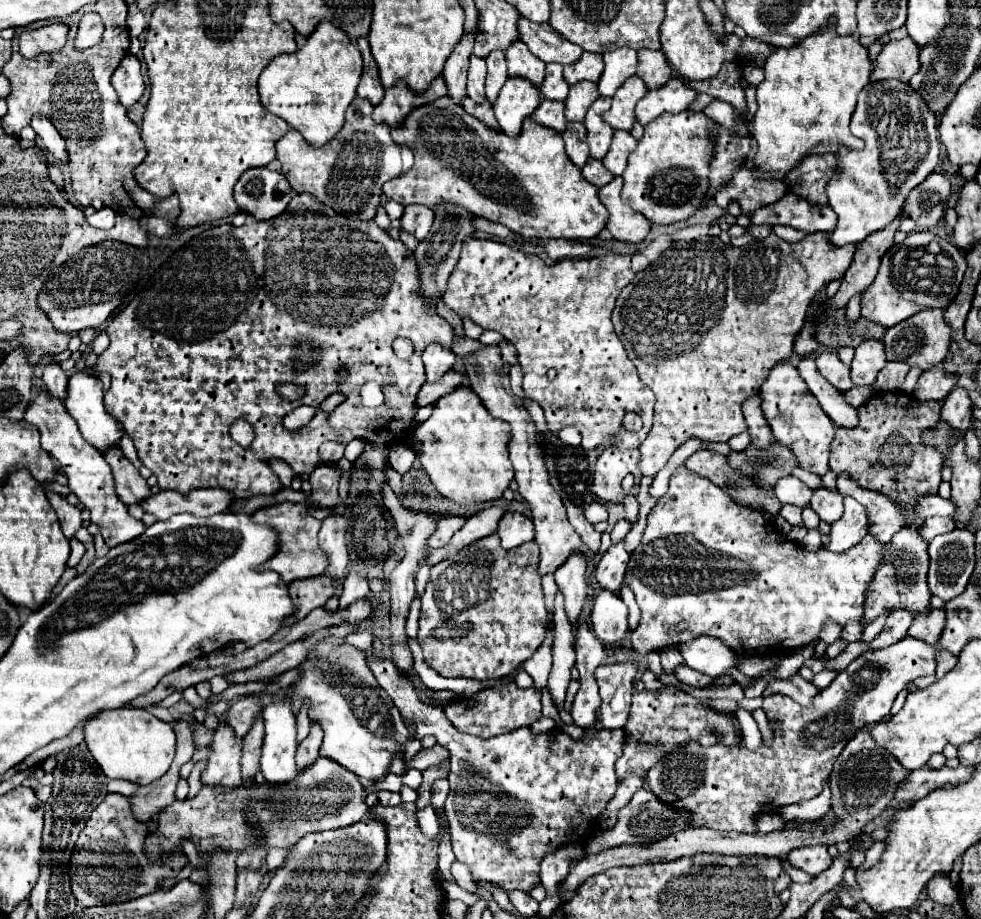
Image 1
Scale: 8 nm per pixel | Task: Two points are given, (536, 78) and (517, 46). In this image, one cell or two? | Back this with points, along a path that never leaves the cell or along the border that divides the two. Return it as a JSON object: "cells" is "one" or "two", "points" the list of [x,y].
{"cells":"one","points":[[524,49]]}

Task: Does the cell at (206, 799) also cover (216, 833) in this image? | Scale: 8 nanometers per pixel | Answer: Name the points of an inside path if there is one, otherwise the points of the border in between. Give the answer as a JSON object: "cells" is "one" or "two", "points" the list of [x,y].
{"cells":"one","points":[[212,805]]}

